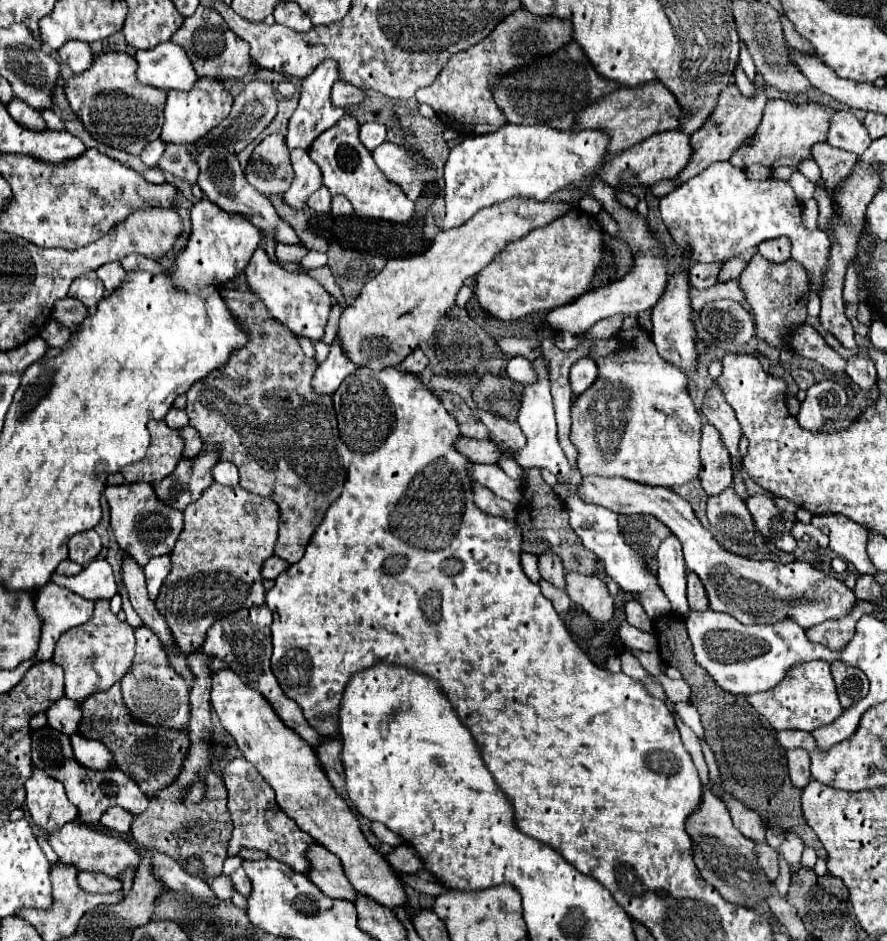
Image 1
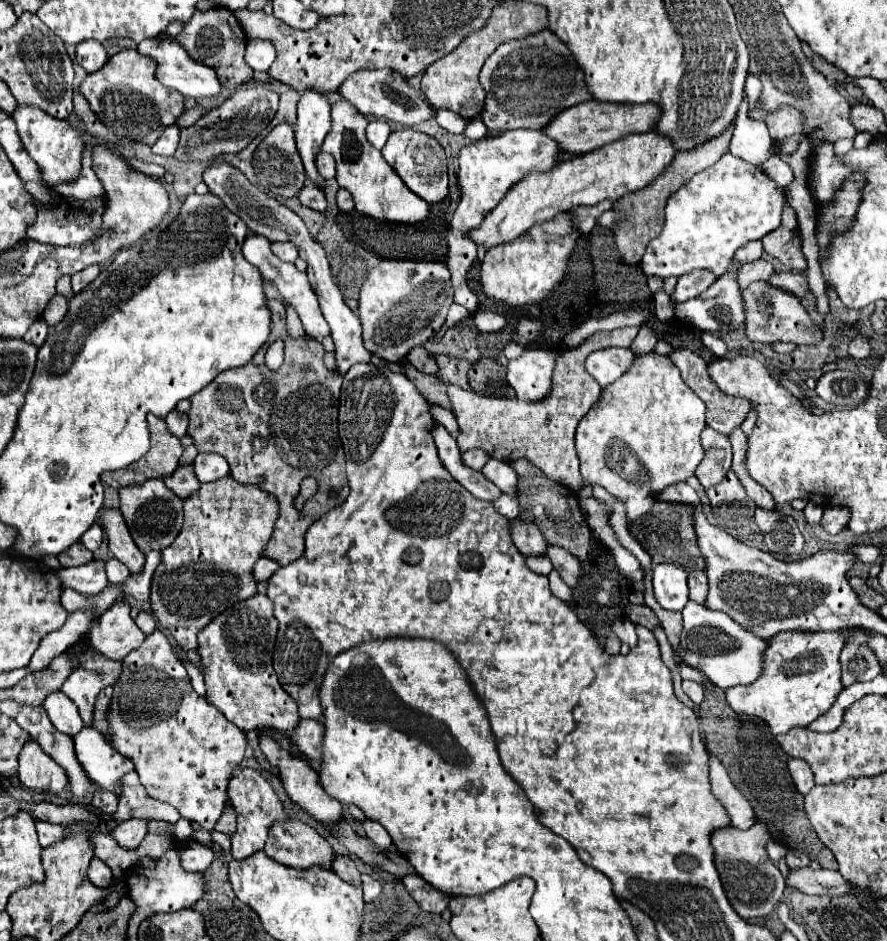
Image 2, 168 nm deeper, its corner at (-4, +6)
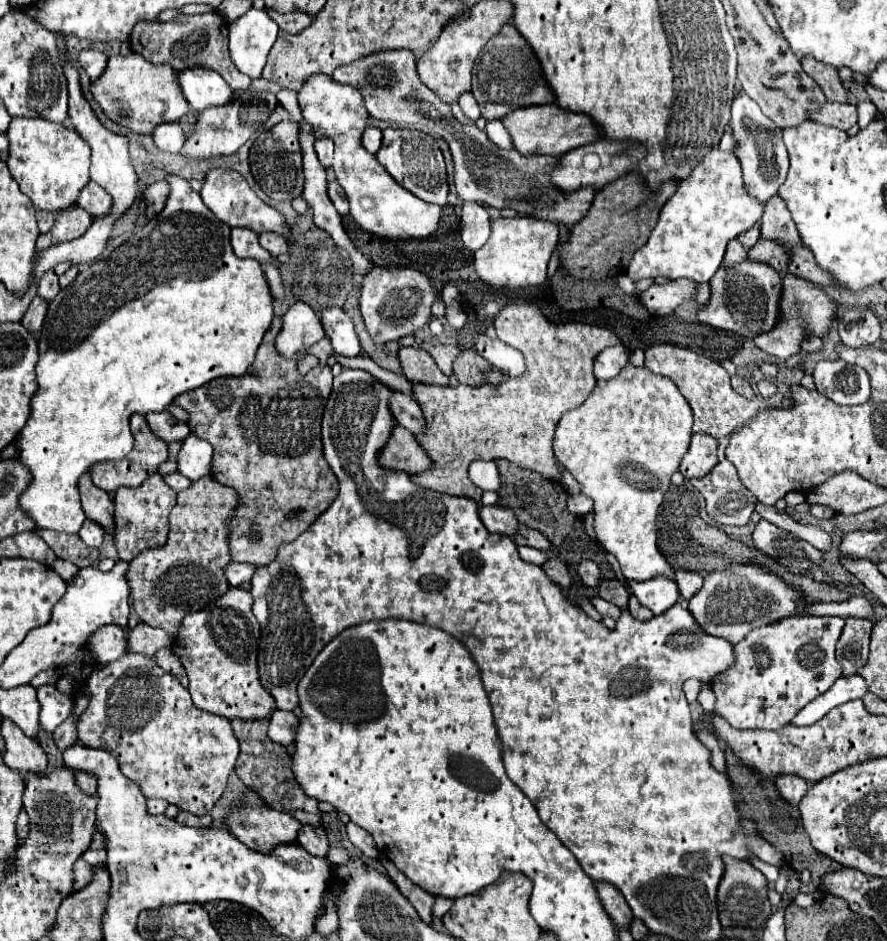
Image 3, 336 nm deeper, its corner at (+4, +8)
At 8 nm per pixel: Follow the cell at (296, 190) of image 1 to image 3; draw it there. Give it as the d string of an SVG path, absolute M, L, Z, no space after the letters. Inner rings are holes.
M316 140L316 154L318 154L318 160L324 168L332 166L332 158L334 158L332 140Z

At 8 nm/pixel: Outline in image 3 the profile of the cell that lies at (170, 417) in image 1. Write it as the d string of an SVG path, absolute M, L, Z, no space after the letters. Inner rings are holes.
M168 410L156 412L156 414L146 414L146 420L152 428L152 432L162 438L164 442L174 442L174 440L184 440L190 430L188 424L182 420L176 420Z

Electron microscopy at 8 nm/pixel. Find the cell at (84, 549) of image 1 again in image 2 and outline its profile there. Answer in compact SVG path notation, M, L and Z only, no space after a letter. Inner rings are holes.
M96 522L96 524L92 524L92 528L90 528L88 532L84 532L84 536L80 538L80 542L82 542L90 552L96 552L96 550L100 548L100 544L102 544L102 536L104 536L104 532L102 532L100 524Z

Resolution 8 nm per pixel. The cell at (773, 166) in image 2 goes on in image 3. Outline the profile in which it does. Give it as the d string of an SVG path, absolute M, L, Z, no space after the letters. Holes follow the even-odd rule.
M738 92L732 102L732 118L730 118L732 134L738 142L738 148L734 154L738 156L742 170L744 170L744 184L752 196L756 196L760 202L766 202L770 196L778 192L782 182L786 180L788 172L788 152L782 142L782 130L762 114L758 104L748 98L748 94Z

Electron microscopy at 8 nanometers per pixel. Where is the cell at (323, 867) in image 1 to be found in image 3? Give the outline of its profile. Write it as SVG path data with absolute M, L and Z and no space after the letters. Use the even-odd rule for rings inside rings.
M250 804L232 808L232 812L228 814L226 824L228 824L230 832L240 842L244 842L248 848L252 848L256 852L262 852L262 854L272 852L280 844L298 844L296 838L298 838L300 828L302 828L302 824L296 822L296 818L292 818L286 812L278 812L278 810L272 810L268 806L250 806Z

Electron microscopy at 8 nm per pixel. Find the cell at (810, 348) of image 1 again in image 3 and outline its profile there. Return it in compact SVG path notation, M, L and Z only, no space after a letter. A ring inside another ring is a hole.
M744 260L736 268L718 268L718 272L710 280L712 296L708 306L698 312L700 322L720 328L720 330L730 330L746 338L754 338L756 334L764 334L766 330L774 330L782 318L780 314L780 294L782 294L782 278L780 274L758 262L748 262Z

